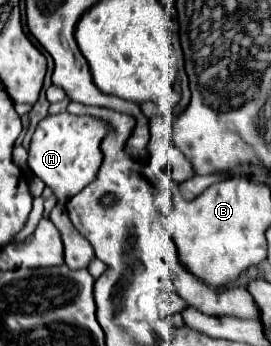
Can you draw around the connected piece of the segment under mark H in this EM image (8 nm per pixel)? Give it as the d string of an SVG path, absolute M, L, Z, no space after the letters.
M61 112L55 116L47 116L39 122L29 148L29 168L31 172L45 182L53 190L59 202L71 200L83 186L95 180L103 161L103 153L99 144L107 134L107 124L93 116L75 116L69 112Z

